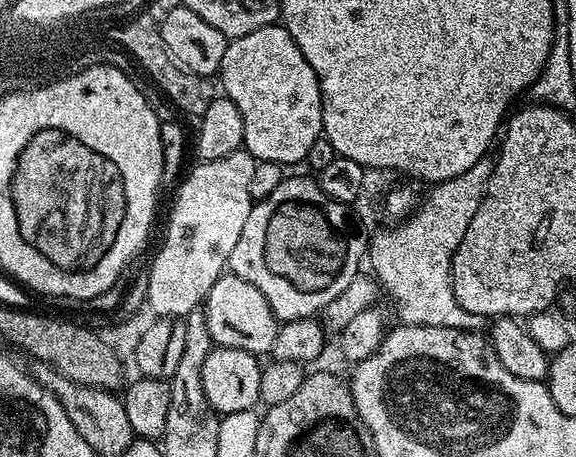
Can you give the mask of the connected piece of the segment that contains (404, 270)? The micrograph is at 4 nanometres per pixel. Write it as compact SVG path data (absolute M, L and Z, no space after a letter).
M487 154L481 157L472 168L468 168L467 172L462 172L447 181L435 183L429 189L430 196L423 202L421 199L410 215L395 223L394 227L386 228L374 236L371 235L368 242L368 264L370 262L372 266L371 273L375 276L379 287L390 294L397 307L398 320L403 325L448 327L457 330L482 328L480 326L483 326L484 320L460 307L455 293L451 290L451 264L456 248L459 247L460 241L468 230L468 225L472 222L472 217L476 216L476 211L483 201L487 180L491 178L494 171L494 159L493 155Z

